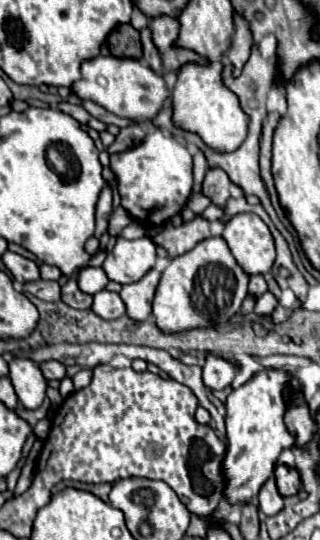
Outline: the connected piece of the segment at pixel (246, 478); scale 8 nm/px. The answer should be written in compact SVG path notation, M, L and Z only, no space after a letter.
M263 369L243 387L235 389L225 401L225 431L227 431L227 451L225 451L225 499L231 505L249 503L257 497L261 485L273 473L275 461L283 449L293 447L295 439L289 435L283 413L283 387L291 385L301 391L301 383L287 371Z

